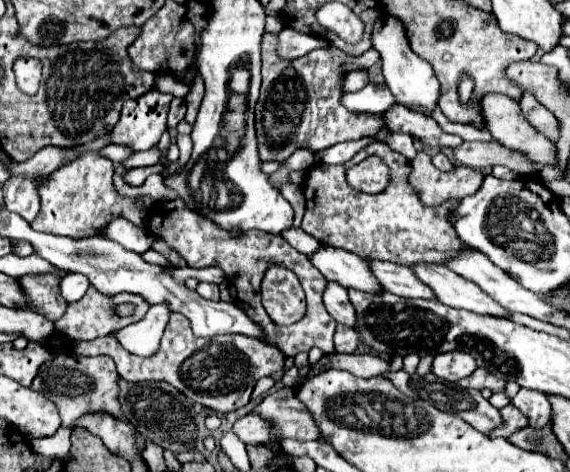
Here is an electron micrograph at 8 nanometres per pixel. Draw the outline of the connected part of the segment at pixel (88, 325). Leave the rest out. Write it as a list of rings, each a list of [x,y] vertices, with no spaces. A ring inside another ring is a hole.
[[[92,287],[86,291],[86,295],[76,301],[76,303],[68,303],[68,309],[66,313],[54,323],[56,331],[62,333],[62,335],[68,335],[70,339],[74,341],[90,341],[90,339],[96,339],[96,337],[102,337],[102,335],[108,335],[116,329],[122,329],[126,325],[130,325],[132,321],[138,321],[146,315],[148,311],[148,305],[142,303],[142,299],[138,299],[138,295],[116,295],[114,299],[106,299],[104,295],[98,295],[98,291],[94,291]],[[120,303],[132,303],[134,305],[134,315],[130,317],[120,317],[116,313],[116,307]]]

